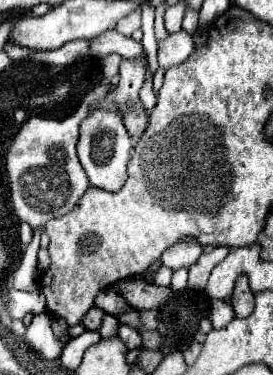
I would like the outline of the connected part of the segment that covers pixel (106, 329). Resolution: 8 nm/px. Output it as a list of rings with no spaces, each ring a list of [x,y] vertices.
[[[105,313],[99,330],[101,337],[111,338],[117,336],[119,324],[120,323],[117,318],[114,318],[114,316],[110,316],[110,314]]]

